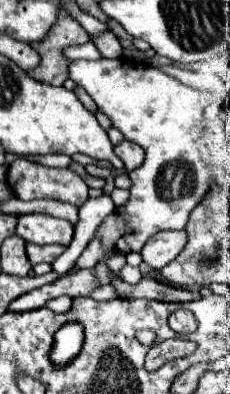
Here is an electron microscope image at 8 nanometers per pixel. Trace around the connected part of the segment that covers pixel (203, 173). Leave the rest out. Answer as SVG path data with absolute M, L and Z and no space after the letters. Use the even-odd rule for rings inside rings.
M78 59L72 61L68 67L70 79L84 87L88 95L94 99L100 111L104 111L112 125L118 127L124 135L124 139L138 143L146 151L146 159L136 171L128 171L128 177L132 181L130 187L130 199L116 207L104 223L96 229L94 239L102 241L104 257L98 263L106 263L112 255L128 255L132 251L140 251L144 243L158 231L164 229L184 229L188 223L190 211L204 199L204 195L210 191L210 177L212 169L202 163L198 153L198 139L202 137L204 127L204 107L206 107L206 95L180 83L178 79L166 75L164 71L132 61L132 59L98 59L98 61L86 61Z

